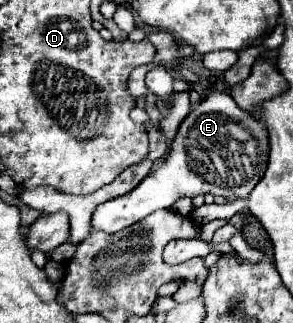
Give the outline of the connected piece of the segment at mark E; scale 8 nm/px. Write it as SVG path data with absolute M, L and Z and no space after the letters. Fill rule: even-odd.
M212 91L208 93L180 123L178 133L172 143L172 151L168 155L168 161L164 161L154 173L150 173L136 189L132 189L128 195L116 197L112 201L106 201L98 205L94 217L92 217L92 227L98 231L106 233L116 233L120 229L126 229L146 215L154 213L156 209L170 209L178 199L182 197L196 197L196 195L222 195L228 201L248 197L260 177L264 177L264 169L268 165L268 129L262 125L256 117L250 113L242 111L236 101L228 93Z

